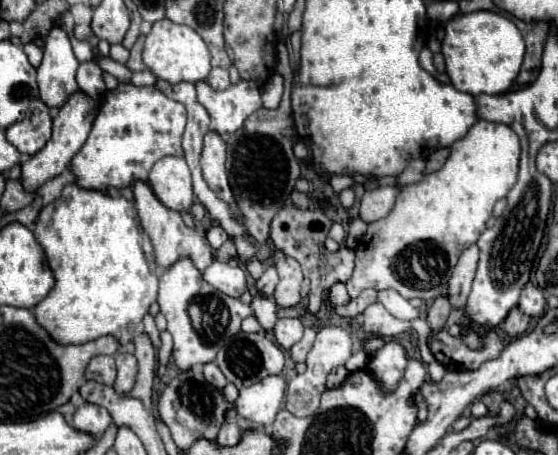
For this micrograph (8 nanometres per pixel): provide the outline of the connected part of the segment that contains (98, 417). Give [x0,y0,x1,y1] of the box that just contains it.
[72,403,112,437]

